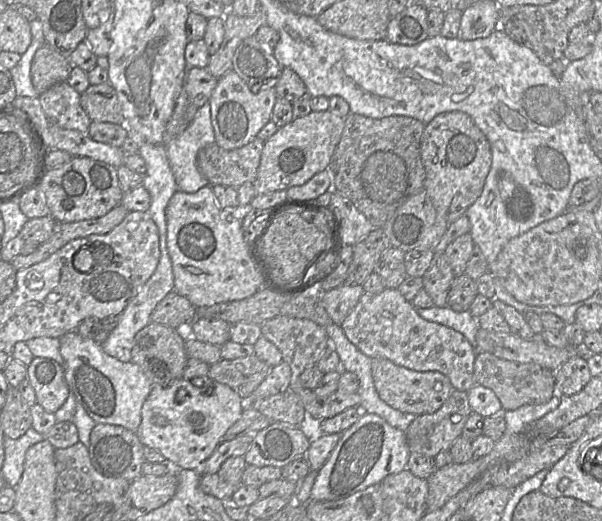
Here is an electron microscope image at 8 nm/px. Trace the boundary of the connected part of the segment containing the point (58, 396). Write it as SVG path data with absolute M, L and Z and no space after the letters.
M34 357L27 366L27 375L37 404L54 414L70 393L63 367L53 359Z

